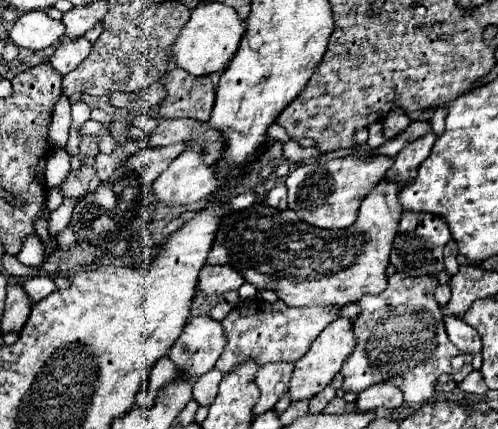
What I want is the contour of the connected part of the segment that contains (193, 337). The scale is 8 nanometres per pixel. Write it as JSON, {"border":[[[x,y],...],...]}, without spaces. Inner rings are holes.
{"border":[[[210,316],[192,318],[174,346],[170,348],[170,360],[176,368],[184,370],[192,378],[198,378],[214,368],[216,360],[224,352],[226,334],[220,322]]]}

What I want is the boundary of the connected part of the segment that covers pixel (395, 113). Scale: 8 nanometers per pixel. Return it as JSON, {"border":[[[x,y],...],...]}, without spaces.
{"border":[[[392,110],[384,120],[384,138],[392,140],[400,132],[404,132],[408,124],[410,124],[410,118],[406,116],[404,110]]]}

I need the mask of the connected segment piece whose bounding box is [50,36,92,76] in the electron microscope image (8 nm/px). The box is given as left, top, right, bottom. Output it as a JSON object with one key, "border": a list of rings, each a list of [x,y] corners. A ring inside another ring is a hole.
{"border":[[[80,36],[78,40],[62,40],[50,58],[52,68],[56,68],[62,76],[66,76],[80,62],[84,62],[84,58],[90,54],[90,46],[92,44],[84,36]]]}

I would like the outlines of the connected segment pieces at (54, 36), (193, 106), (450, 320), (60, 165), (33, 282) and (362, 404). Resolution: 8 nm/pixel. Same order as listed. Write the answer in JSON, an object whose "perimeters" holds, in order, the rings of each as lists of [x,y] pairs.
{"perimeters":[[[[34,10],[22,14],[16,20],[10,38],[16,46],[38,52],[56,44],[62,38],[64,30],[66,28],[60,20],[52,20],[44,10]]],[[[174,68],[172,72],[168,72],[164,88],[168,94],[164,104],[160,106],[162,118],[180,118],[186,110],[188,118],[196,118],[200,122],[210,120],[216,90],[208,76],[196,78],[182,68]]],[[[444,316],[444,324],[446,324],[448,338],[464,354],[478,354],[482,350],[482,340],[480,340],[478,332],[470,324],[466,324],[462,318],[458,318],[458,316]]],[[[52,150],[46,162],[46,186],[48,188],[58,186],[60,180],[64,180],[68,168],[70,168],[70,154],[66,150]]],[[[34,276],[34,278],[28,278],[26,284],[24,284],[24,290],[28,290],[28,296],[36,302],[40,302],[42,298],[46,298],[48,294],[56,292],[56,284],[50,276]]],[[[374,384],[358,394],[356,406],[360,412],[370,412],[376,408],[400,408],[402,406],[402,392],[392,384]]]]}

